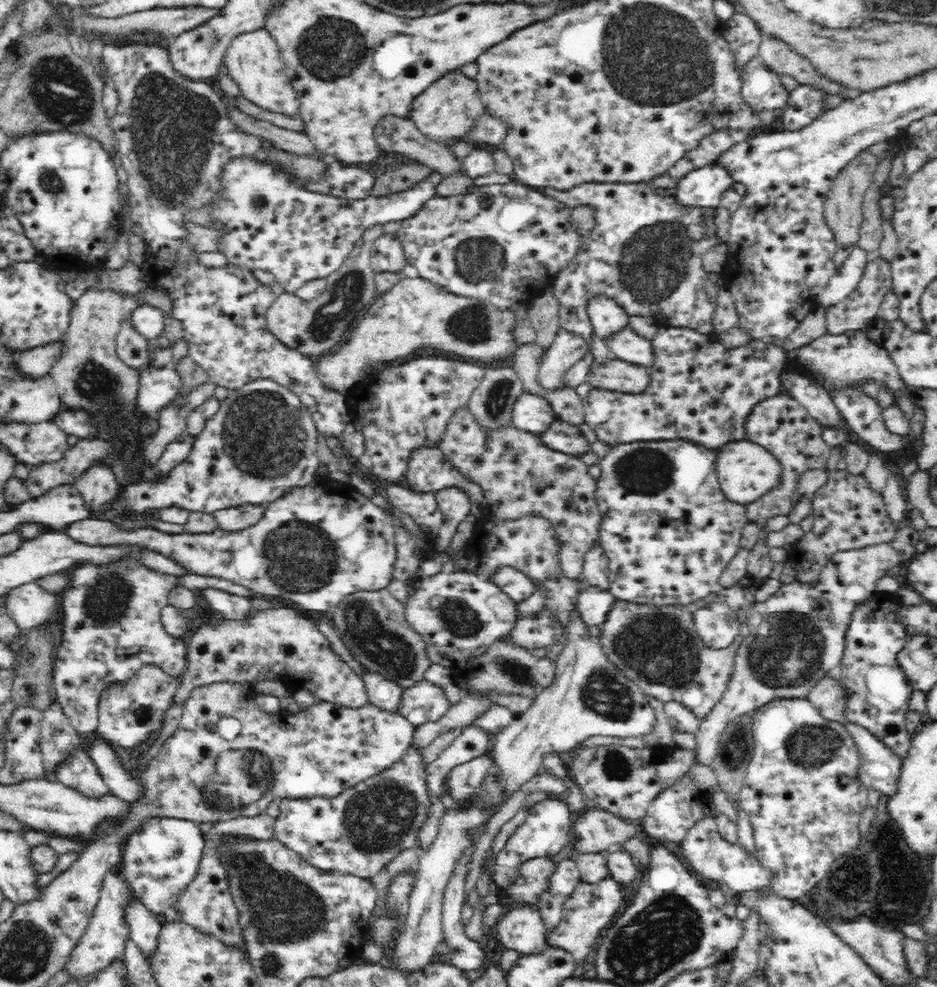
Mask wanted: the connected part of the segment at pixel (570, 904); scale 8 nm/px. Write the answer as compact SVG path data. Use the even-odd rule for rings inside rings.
M606 878L594 884L580 880L563 903L560 922L547 938L548 944L563 948L572 954L575 961L586 958L595 940L602 936L607 926L610 926L614 914L620 912L625 899L626 896L622 895L619 883L613 878Z

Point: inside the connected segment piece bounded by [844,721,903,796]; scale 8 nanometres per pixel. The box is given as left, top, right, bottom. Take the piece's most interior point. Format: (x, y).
(880, 767)

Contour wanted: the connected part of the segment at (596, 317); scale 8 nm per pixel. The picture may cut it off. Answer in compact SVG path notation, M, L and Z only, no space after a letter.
M604 294L590 295L586 301L586 312L593 332L605 338L627 326L627 312L612 298Z

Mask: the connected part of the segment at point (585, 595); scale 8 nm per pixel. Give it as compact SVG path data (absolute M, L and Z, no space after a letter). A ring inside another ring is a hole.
M588 587L582 591L579 599L579 608L576 608L580 621L588 628L600 626L606 620L606 613L612 606L615 598L609 591Z

